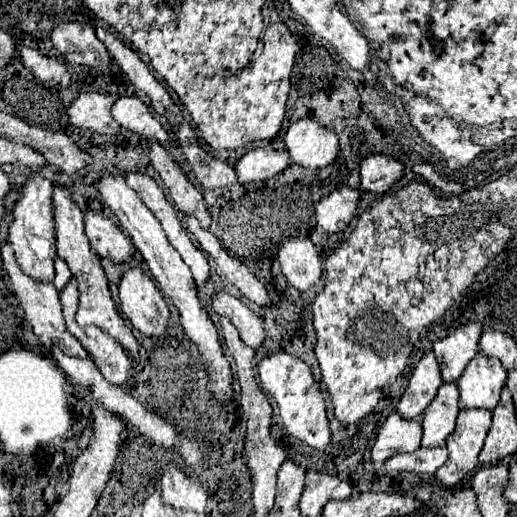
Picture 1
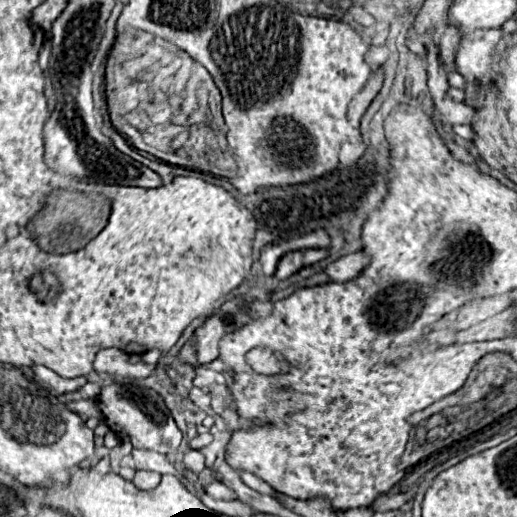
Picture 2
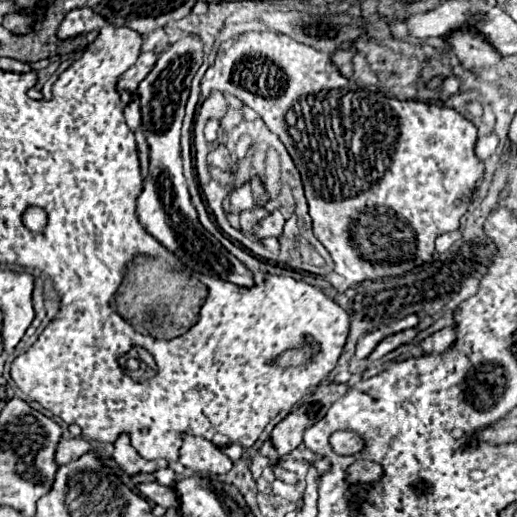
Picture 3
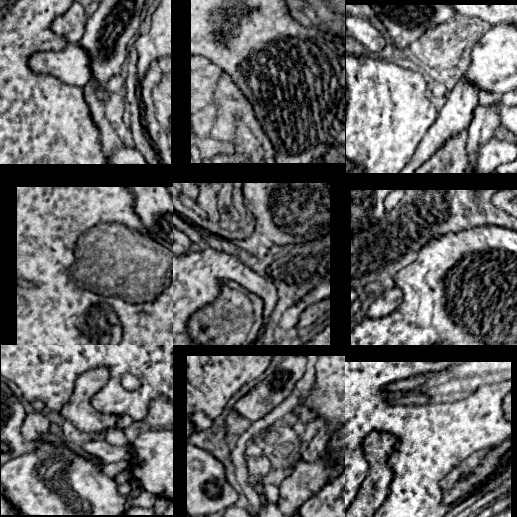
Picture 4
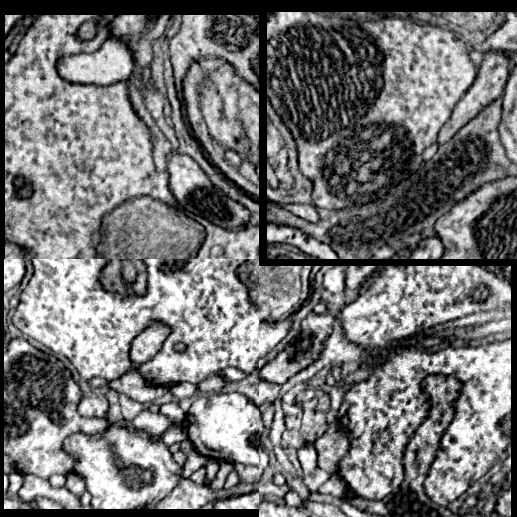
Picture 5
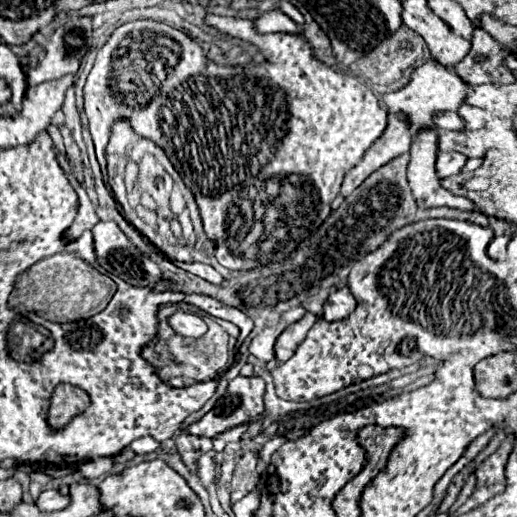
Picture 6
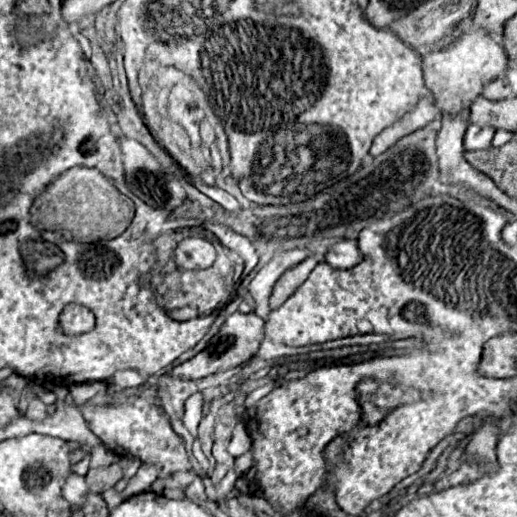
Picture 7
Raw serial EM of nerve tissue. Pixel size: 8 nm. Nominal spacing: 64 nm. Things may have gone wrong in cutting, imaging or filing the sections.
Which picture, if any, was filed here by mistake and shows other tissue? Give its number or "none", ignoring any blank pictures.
1

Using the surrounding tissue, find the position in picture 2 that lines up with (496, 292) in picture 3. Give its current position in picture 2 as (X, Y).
(403, 212)

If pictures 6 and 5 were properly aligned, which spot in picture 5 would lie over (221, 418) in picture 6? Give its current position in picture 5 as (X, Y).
(289, 364)

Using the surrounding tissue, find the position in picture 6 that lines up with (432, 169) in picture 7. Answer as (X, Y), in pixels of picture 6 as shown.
(408, 199)

